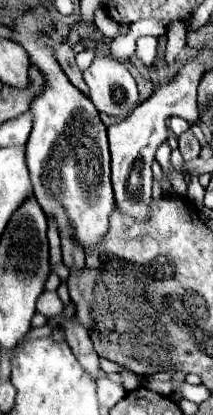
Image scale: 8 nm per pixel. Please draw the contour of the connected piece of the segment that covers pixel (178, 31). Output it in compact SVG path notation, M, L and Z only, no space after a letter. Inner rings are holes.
M176 21L167 31L166 63L168 63L168 77L174 77L178 69L174 67L174 57L186 46L187 28L185 23Z

